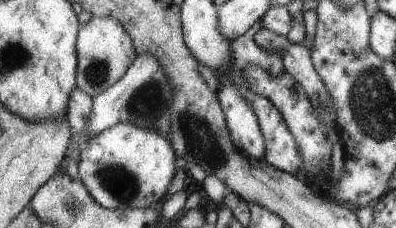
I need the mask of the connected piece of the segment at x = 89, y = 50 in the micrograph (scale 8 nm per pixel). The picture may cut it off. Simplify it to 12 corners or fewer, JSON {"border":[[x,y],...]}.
{"border":[[92,17],[78,36],[78,87],[115,86],[138,50],[117,18]]}

